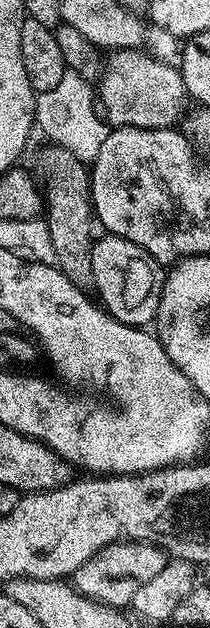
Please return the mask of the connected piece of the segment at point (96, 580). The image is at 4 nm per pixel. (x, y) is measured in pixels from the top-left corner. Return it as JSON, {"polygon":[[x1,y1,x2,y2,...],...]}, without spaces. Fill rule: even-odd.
{"polygon":[[122,540,116,544,107,545,82,568,76,568,72,574,71,583,76,592,83,594,89,600,97,600,100,604,125,610,132,605,139,586,151,582,151,578,155,578,155,574,159,574,159,570,163,570,166,563,165,553,153,544]]}

